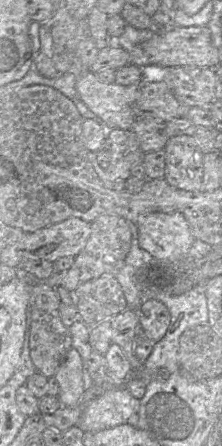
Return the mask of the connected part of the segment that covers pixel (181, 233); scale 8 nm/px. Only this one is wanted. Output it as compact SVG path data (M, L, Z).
M150 212L137 221L140 247L153 258L178 261L186 258L195 237L180 212Z

